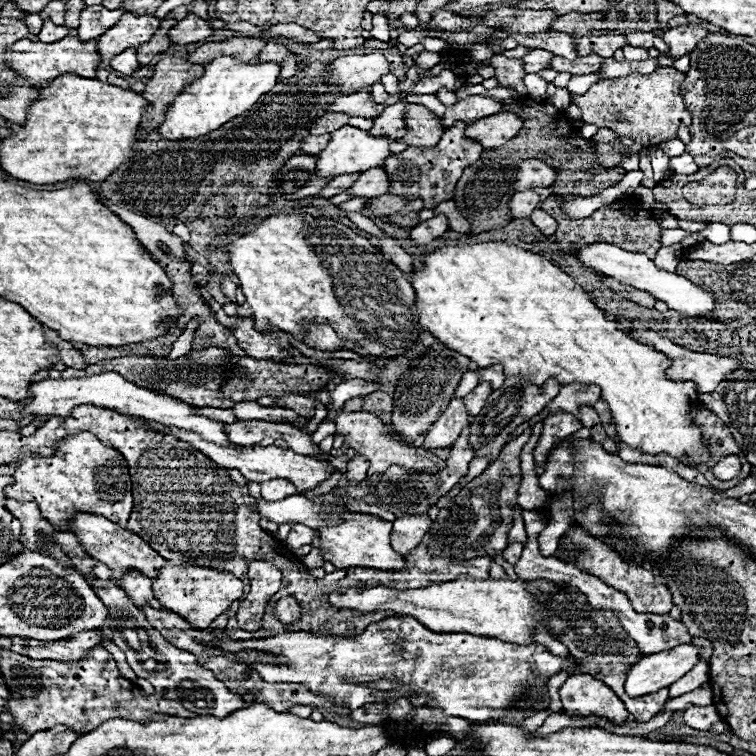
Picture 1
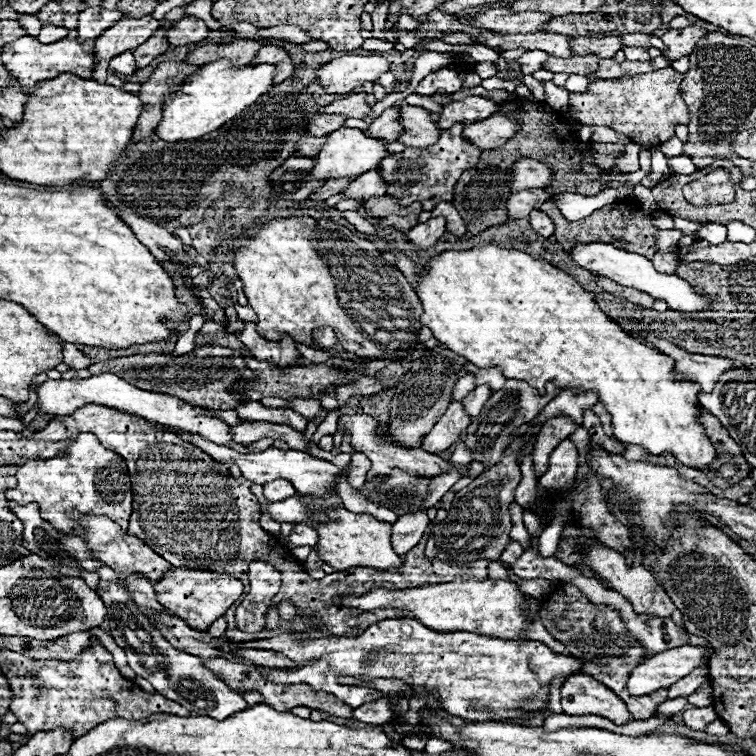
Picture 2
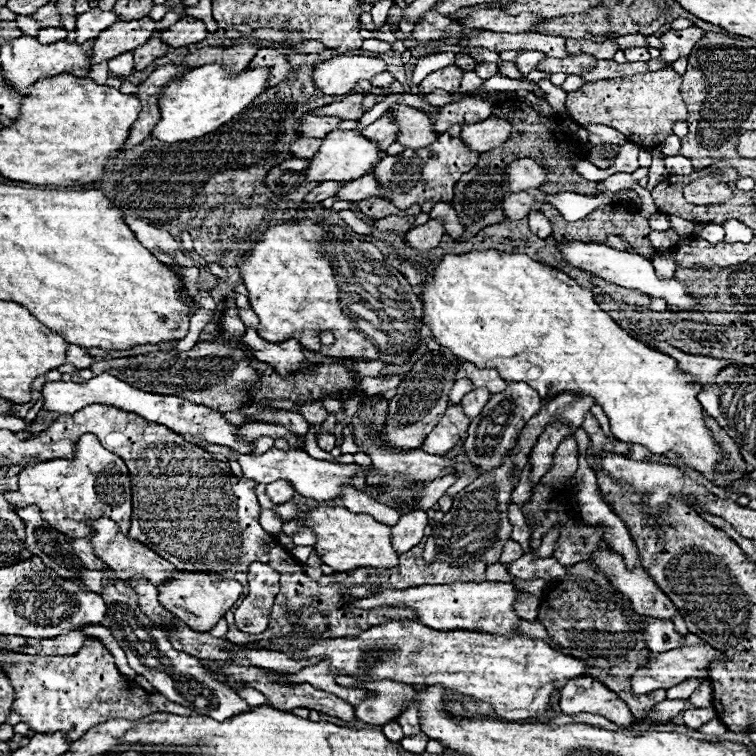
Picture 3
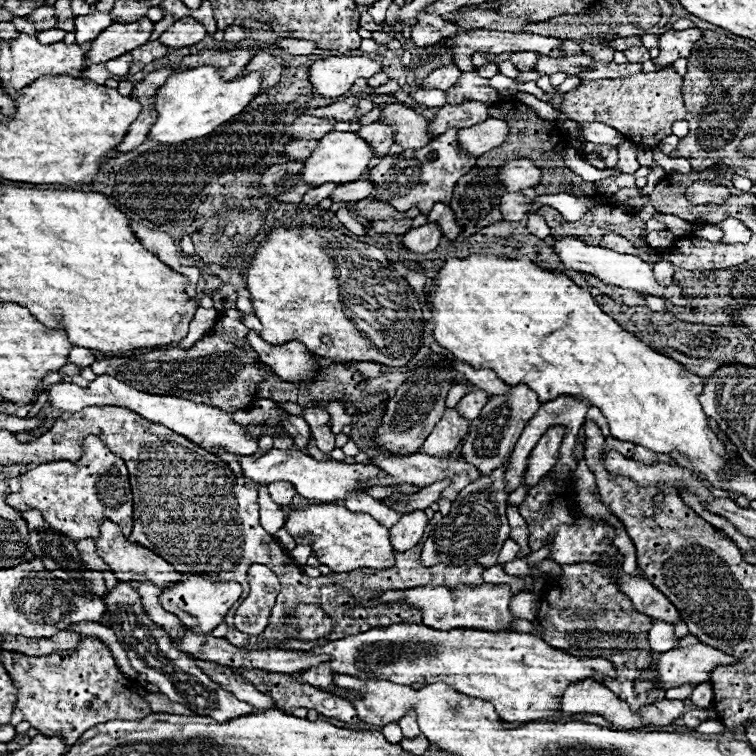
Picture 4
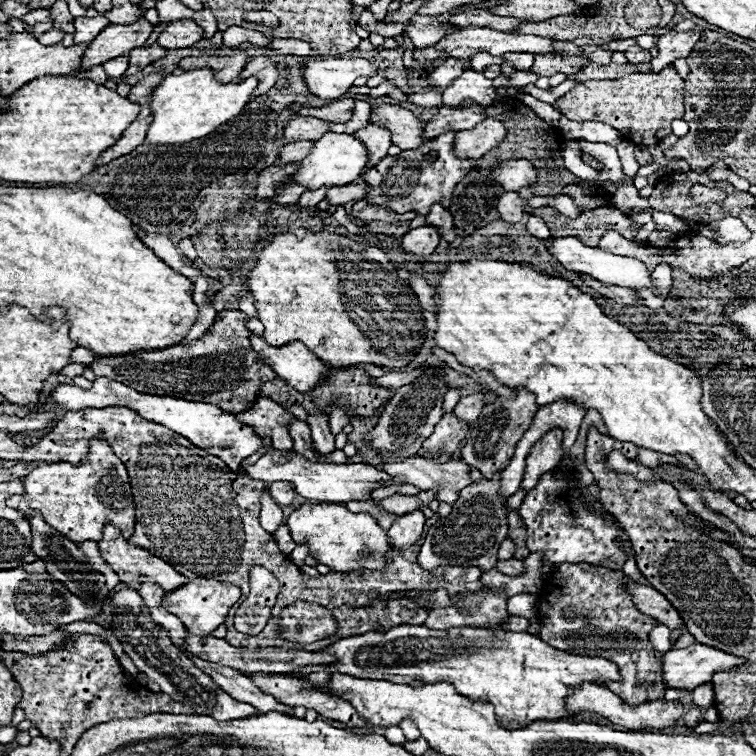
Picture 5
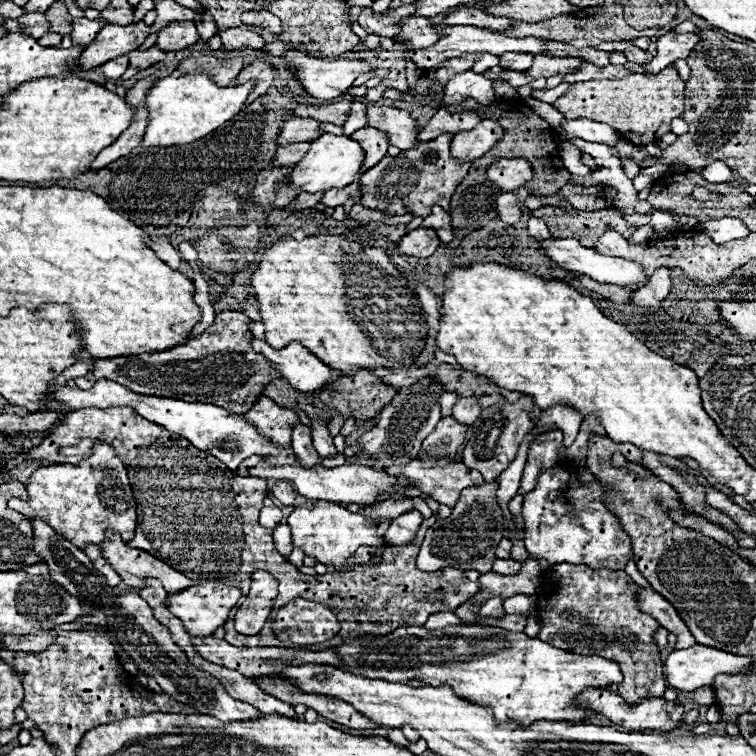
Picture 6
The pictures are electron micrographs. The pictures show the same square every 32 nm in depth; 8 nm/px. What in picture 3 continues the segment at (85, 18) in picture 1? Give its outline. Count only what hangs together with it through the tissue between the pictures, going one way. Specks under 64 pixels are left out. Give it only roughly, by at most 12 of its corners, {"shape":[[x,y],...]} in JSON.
{"shape":[[100,8],[76,16],[76,40],[94,40],[118,16]]}

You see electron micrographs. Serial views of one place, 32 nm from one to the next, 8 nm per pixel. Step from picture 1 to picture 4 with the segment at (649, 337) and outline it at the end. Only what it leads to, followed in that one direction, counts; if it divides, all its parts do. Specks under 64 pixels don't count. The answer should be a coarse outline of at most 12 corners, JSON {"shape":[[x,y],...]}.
{"shape":[[670,350],[692,374],[702,380],[710,378],[720,368],[720,362],[690,358]]}

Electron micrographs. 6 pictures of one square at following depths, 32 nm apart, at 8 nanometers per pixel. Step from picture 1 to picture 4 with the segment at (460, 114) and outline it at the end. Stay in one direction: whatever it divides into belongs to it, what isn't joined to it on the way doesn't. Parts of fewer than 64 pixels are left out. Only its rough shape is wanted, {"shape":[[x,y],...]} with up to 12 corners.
{"shape":[[488,104],[442,106],[428,124],[438,136],[448,128],[470,128],[488,118]]}

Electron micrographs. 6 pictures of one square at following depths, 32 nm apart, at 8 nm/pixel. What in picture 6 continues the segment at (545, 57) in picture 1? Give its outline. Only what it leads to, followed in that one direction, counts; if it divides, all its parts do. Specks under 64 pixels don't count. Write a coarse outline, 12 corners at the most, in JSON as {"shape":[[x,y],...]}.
{"shape":[[504,54],[500,66],[504,70],[524,72],[530,68],[530,54]]}

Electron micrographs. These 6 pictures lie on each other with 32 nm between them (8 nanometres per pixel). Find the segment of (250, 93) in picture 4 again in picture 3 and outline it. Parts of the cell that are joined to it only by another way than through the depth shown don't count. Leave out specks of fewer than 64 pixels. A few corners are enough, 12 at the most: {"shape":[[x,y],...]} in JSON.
{"shape":[[206,64],[160,94],[152,138],[214,132],[266,90],[268,68]]}

